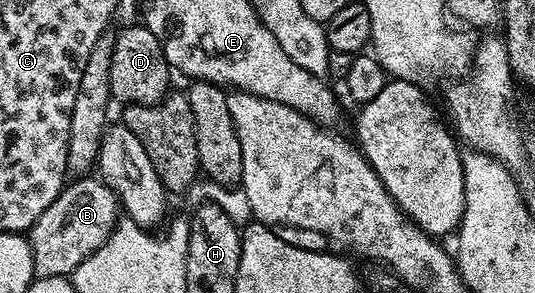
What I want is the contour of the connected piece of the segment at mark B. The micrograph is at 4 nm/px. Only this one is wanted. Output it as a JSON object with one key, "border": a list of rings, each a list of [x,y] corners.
{"border":[[[77,178],[72,182],[66,183],[65,187],[61,189],[61,193],[55,198],[55,202],[51,202],[51,206],[47,206],[47,210],[43,210],[43,214],[39,214],[39,218],[30,226],[27,233],[27,239],[31,246],[31,254],[33,255],[34,277],[72,277],[73,271],[75,271],[88,256],[95,254],[95,250],[99,250],[99,246],[103,246],[103,242],[107,242],[107,238],[113,233],[113,228],[116,226],[118,219],[118,198],[116,194],[105,185],[102,179]]]}

